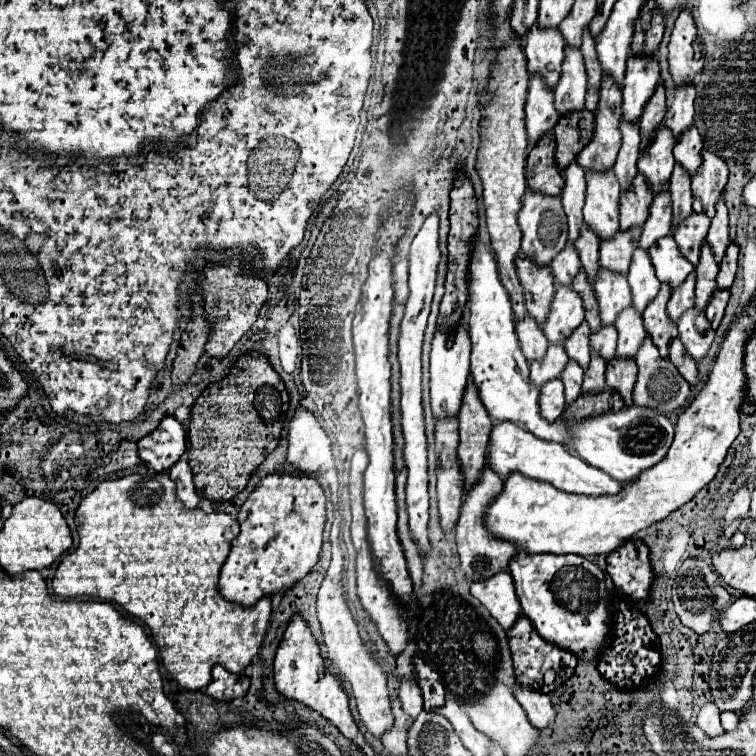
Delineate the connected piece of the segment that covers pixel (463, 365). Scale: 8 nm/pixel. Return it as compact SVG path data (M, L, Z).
M459 320L459 328L455 328L453 332L453 344L447 346L447 342L449 342L449 328L439 326L435 330L433 348L431 348L431 408L435 420L453 418L459 414L463 390L469 378L467 356L471 354L471 340L467 340L467 328L463 320Z

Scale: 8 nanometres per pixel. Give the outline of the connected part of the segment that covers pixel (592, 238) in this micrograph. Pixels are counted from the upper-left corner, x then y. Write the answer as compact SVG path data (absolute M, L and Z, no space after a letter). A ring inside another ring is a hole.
M583 224L579 240L575 240L575 248L579 252L583 270L587 272L589 282L595 282L597 270L599 270L599 238L591 232L591 228L587 228L587 224Z

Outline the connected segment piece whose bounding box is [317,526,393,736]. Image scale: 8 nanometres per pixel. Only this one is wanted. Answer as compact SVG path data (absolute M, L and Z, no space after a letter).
M333 526L333 530L331 530L331 544L333 544L331 566L325 572L325 580L319 588L319 598L317 598L317 616L319 616L321 628L323 628L327 656L329 656L329 662L333 666L337 666L337 672L351 684L351 690L357 700L359 716L361 716L361 722L365 724L365 728L373 736L383 736L383 732L393 726L387 676L381 670L375 656L363 644L357 622L351 616L349 606L345 604L345 598L343 598L343 582L341 582L343 580L343 552L339 548L339 526Z

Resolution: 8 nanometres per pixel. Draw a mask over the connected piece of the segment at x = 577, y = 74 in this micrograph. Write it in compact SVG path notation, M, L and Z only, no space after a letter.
M565 48L561 78L555 86L555 108L559 114L585 108L587 74L579 48Z

